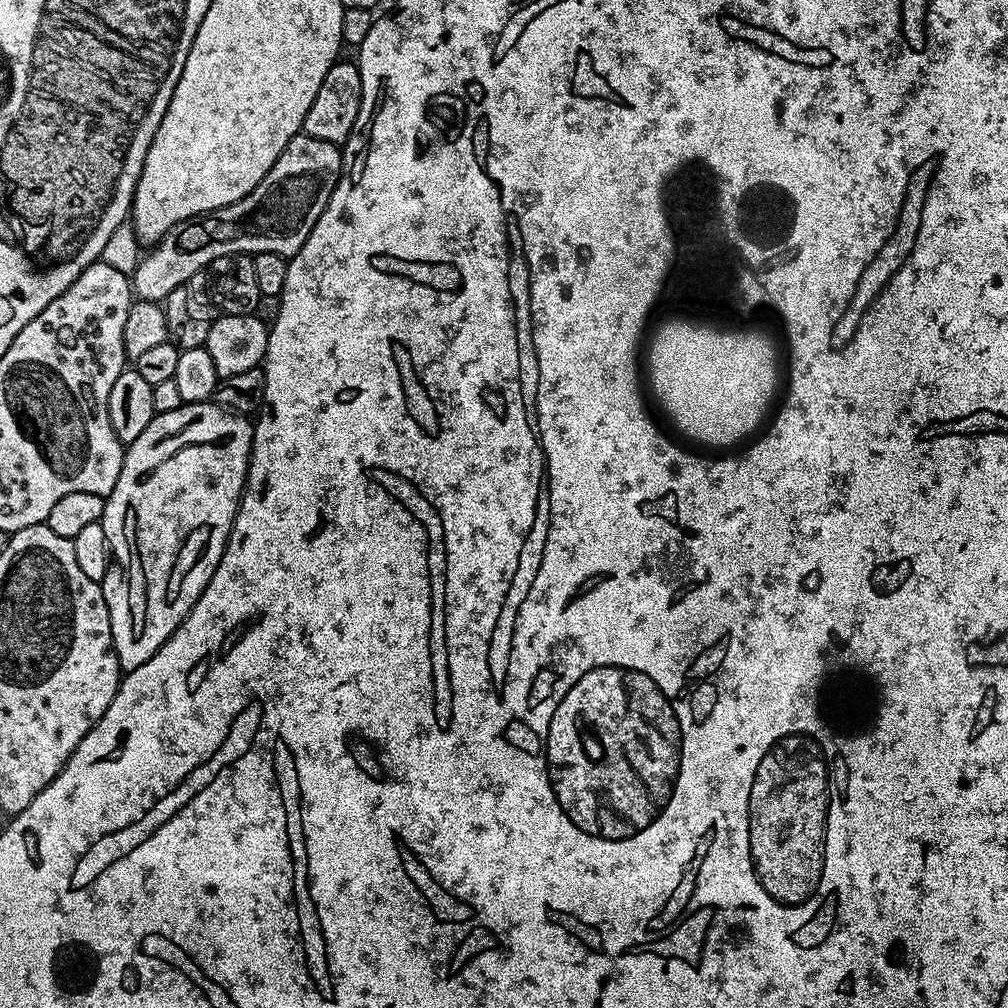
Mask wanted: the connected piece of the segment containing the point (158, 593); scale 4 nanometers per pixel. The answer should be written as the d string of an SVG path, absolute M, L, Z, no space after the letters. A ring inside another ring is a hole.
M215 402L183 403L178 410L157 412L152 417L150 426L146 426L146 430L142 430L142 434L138 434L138 438L134 438L134 442L127 445L122 462L122 474L118 474L118 482L114 482L114 490L105 499L104 517L99 522L108 539L110 563L108 572L102 581L102 587L110 614L112 649L116 652L121 673L127 674L138 670L138 666L142 666L142 662L150 659L172 637L174 630L186 619L192 607L198 602L202 590L206 590L214 570L218 570L236 511L240 505L240 495L244 493L244 483L248 477L248 459L252 453L252 425L253 421L247 415L230 412Z

